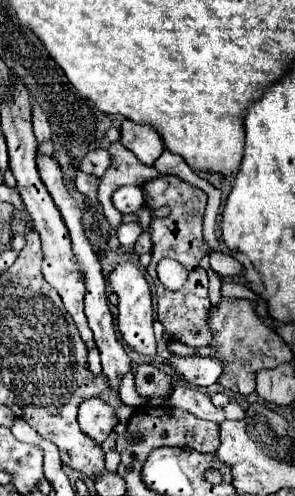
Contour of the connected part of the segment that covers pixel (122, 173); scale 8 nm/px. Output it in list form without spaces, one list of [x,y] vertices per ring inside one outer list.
[[[115,142],[109,146],[111,152],[111,160],[113,166],[105,172],[105,176],[101,178],[101,186],[99,186],[99,202],[103,204],[105,216],[111,224],[111,238],[109,239],[109,249],[117,250],[120,242],[116,236],[117,226],[121,224],[121,214],[113,208],[111,204],[111,196],[113,192],[121,186],[133,184],[133,186],[143,186],[147,180],[159,176],[159,172],[153,166],[145,166],[141,164],[127,148],[123,148],[121,142]]]

